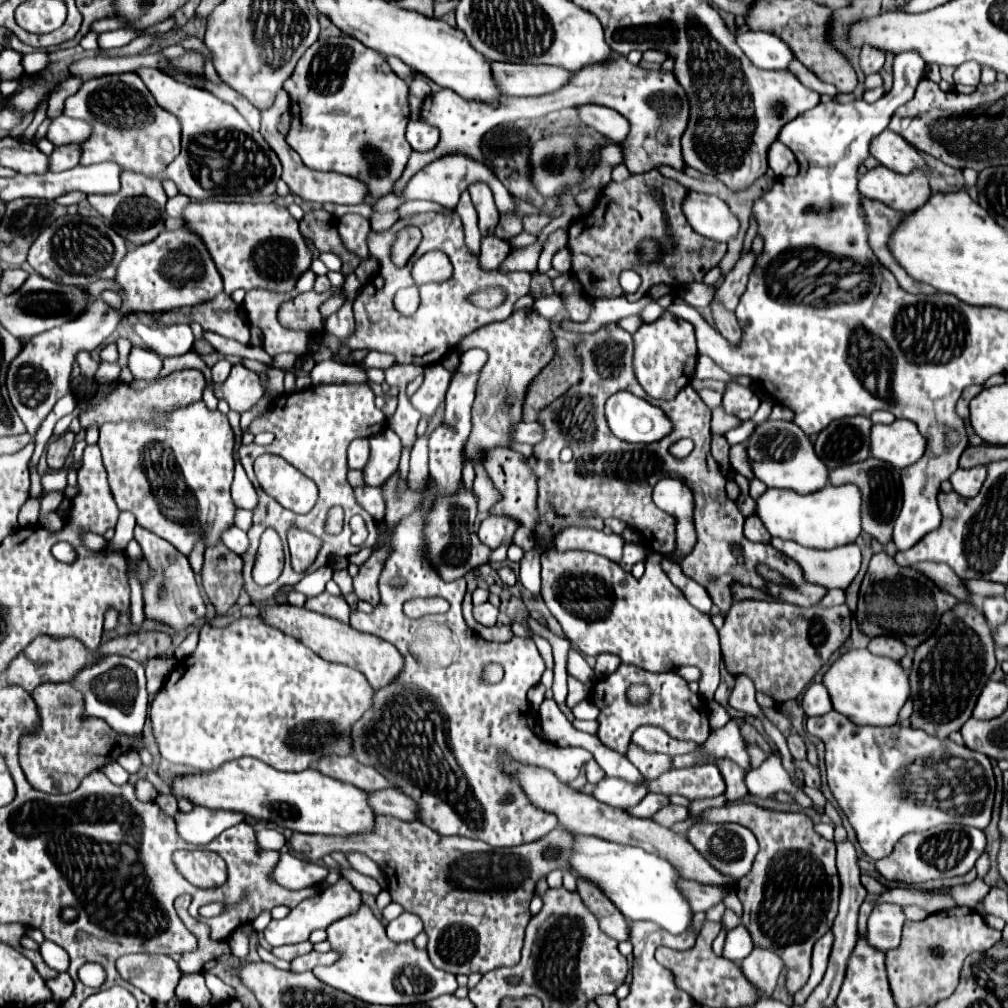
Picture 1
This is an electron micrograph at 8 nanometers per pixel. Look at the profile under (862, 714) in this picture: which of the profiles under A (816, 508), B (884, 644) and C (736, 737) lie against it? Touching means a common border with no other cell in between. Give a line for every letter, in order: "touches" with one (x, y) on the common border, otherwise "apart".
A: apart
B: touches (882, 655)
C: apart

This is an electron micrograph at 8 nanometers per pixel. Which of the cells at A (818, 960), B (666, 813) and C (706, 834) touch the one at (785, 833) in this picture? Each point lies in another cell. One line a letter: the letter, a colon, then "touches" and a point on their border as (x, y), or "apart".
A: touches (810, 960)
B: touches (679, 821)
C: touches (739, 824)

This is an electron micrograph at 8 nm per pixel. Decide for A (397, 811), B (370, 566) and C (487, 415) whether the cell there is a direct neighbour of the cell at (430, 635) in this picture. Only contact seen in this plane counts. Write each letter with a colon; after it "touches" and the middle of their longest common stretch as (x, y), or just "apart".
A: touches (414, 799)
B: touches (379, 577)
C: touches (470, 418)

